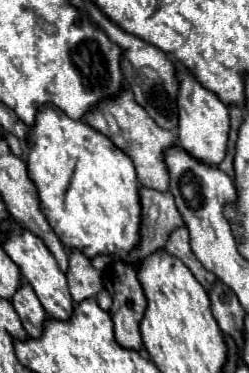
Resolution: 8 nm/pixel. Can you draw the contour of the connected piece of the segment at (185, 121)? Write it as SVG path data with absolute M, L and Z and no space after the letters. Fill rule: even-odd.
M181 71L179 73L179 145L197 161L205 165L217 167L227 153L227 139L229 139L229 109L225 103L219 101L219 97L205 87L199 85L199 81Z

